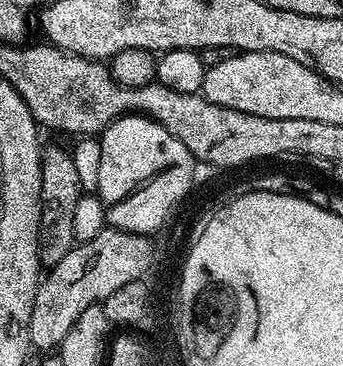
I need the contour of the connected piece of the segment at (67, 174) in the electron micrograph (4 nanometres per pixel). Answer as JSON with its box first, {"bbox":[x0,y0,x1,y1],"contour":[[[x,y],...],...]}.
{"bbox":[39,143,85,268],"contour":[[[51,143],[39,152],[41,161],[41,201],[39,202],[39,262],[44,268],[54,267],[65,253],[76,246],[73,233],[73,217],[77,213],[77,201],[85,187],[79,184],[79,167],[75,159],[63,147]]]}

